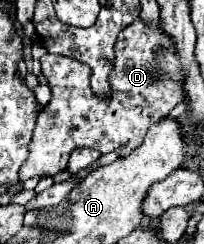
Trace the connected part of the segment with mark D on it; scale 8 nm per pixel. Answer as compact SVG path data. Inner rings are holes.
M136 19L130 27L126 27L126 31L122 31L122 35L118 35L118 43L114 49L116 49L116 63L114 63L114 75L112 75L114 95L110 99L94 99L94 95L90 91L90 67L86 67L84 63L64 57L64 55L52 55L52 53L46 53L40 59L44 77L50 81L52 99L42 111L42 127L34 129L34 137L30 143L30 155L28 155L26 163L22 165L20 181L26 181L28 177L44 177L44 175L54 177L58 171L66 169L70 153L78 147L96 149L100 153L114 151L120 157L126 157L140 145L140 141L144 139L144 135L152 123L166 117L180 101L184 101L184 97L186 97L184 69L182 69L174 39L162 31L160 23L148 25L142 19Z

